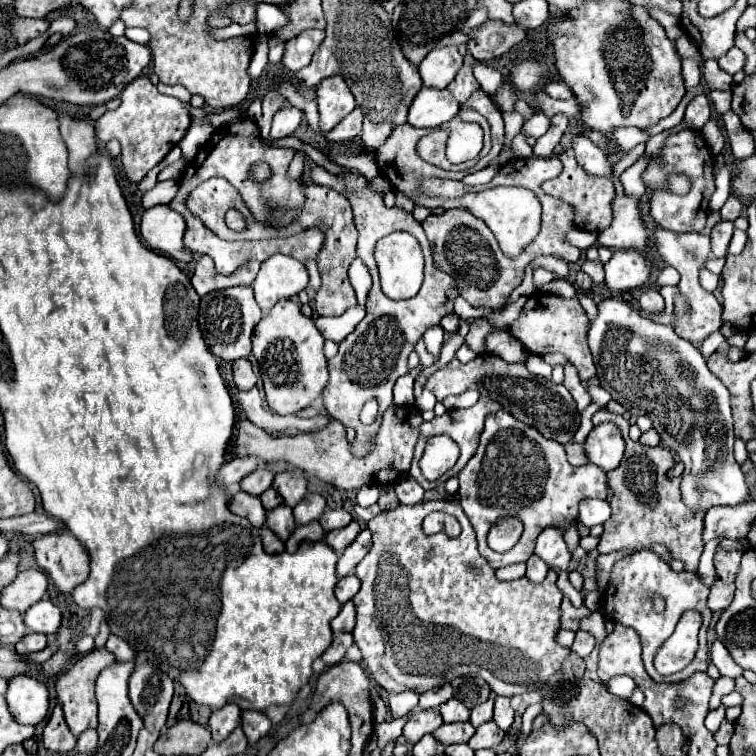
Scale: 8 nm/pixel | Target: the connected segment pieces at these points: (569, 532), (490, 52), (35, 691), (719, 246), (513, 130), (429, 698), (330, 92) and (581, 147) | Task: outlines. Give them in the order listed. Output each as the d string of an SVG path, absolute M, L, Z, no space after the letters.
M572 521L572 523L568 525L568 529L564 531L564 539L566 539L566 543L568 543L568 549L570 549L570 551L578 547L580 535L578 535L578 529L576 529L576 521Z
M488 19L480 27L468 33L468 49L480 63L490 63L500 59L512 47L526 39L526 31L518 25L506 25L502 21Z
M16 675L8 681L6 701L14 721L24 725L38 725L48 713L48 689L30 675Z
M720 221L712 227L710 239L712 239L712 253L714 257L724 257L728 251L728 243L732 239L732 231L734 231L734 223L732 221Z
M510 111L510 113L504 113L505 145L503 150L508 149L512 143L512 140L514 139L514 135L518 135L518 131L520 131L522 123L524 123L524 119L522 119L522 115L520 115L518 111Z
M444 683L442 687L436 687L436 689L430 689L428 693L422 693L420 695L420 707L422 709L436 709L448 699L452 699L452 685Z
M342 77L324 79L316 89L316 103L324 133L334 129L334 125L338 125L356 107L352 91Z
M576 135L576 137L572 139L572 149L574 149L574 153L576 153L578 165L580 165L588 175L614 179L614 173L612 173L608 155L606 155L602 149L598 149L590 139L586 139L586 137L582 137L582 135Z

